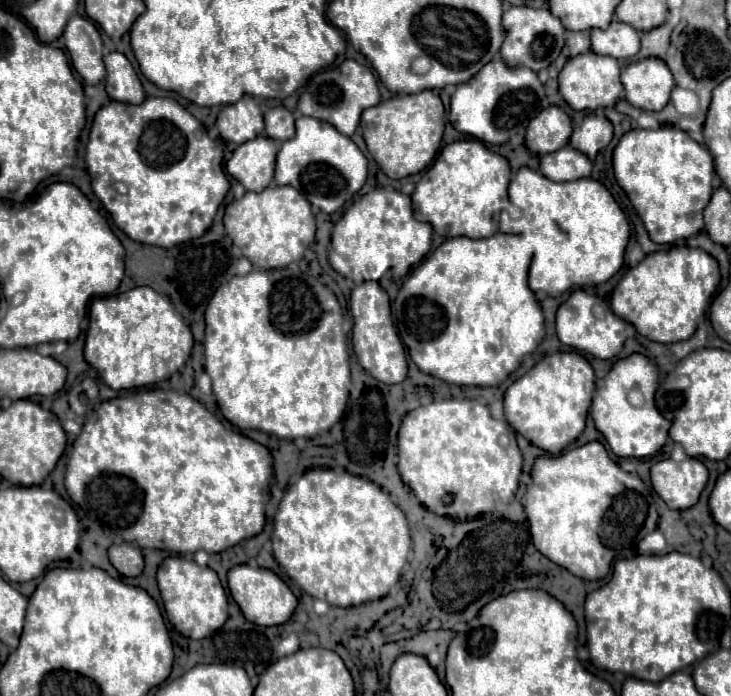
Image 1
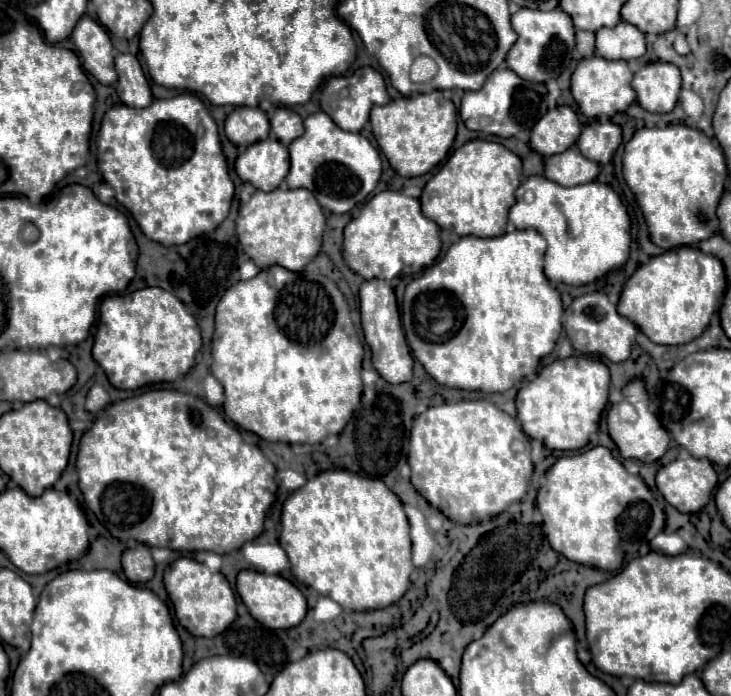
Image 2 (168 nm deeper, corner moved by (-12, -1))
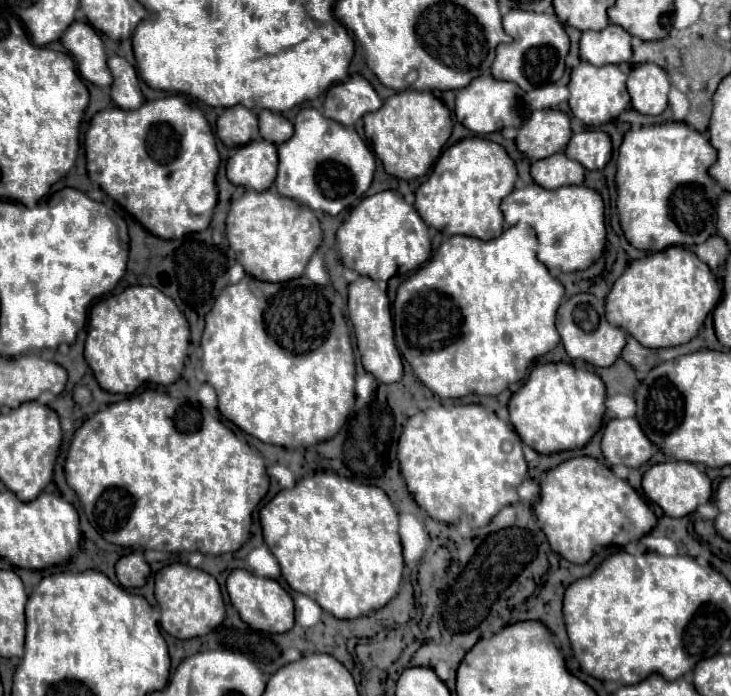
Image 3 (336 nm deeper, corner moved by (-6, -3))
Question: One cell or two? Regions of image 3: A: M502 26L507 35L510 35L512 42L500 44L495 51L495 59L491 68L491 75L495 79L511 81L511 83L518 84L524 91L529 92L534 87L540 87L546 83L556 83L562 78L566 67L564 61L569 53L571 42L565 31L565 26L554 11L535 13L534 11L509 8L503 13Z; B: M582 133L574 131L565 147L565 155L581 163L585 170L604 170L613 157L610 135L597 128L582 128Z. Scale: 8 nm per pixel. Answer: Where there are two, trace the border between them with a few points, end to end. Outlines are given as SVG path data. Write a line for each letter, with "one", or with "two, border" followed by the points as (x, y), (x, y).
A: one
B: one

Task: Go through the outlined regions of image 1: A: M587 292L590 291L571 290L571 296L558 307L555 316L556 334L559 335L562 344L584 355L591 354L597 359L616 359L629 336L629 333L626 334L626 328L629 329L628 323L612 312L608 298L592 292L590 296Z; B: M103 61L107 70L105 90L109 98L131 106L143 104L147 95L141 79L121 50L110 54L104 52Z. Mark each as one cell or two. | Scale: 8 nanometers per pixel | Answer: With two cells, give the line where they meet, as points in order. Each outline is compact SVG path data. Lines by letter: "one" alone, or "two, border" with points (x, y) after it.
A: one
B: one

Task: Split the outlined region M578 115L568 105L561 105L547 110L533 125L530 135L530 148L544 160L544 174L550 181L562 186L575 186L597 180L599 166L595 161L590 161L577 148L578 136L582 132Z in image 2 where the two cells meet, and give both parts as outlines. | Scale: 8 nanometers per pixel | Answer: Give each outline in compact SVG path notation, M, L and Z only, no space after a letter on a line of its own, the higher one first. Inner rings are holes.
M568 105L547 110L533 125L530 135L530 148L542 158L556 156L565 149L572 148L582 132L578 115Z
M577 145L556 156L545 157L544 174L550 181L562 186L575 186L597 180L599 166L580 153Z

